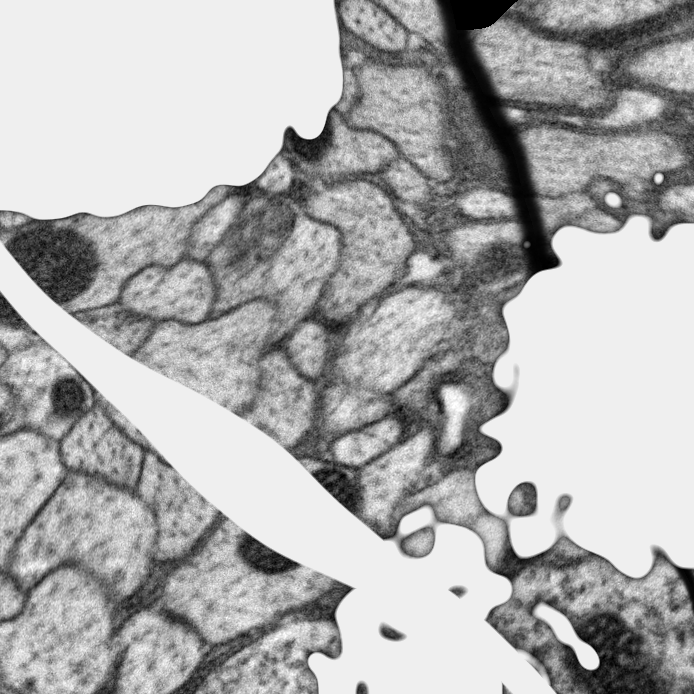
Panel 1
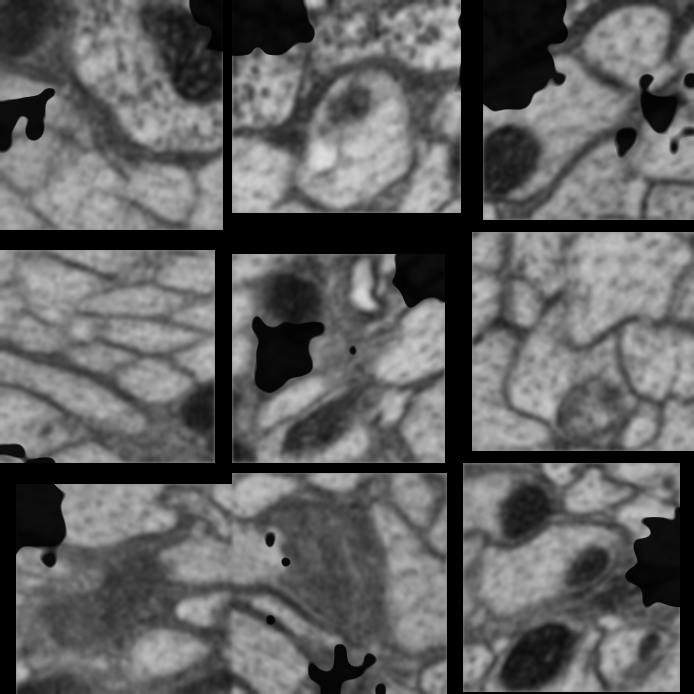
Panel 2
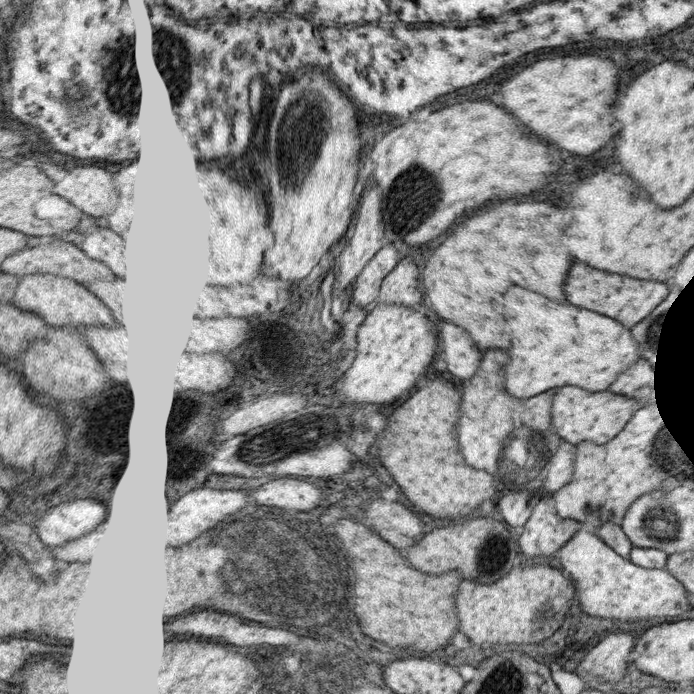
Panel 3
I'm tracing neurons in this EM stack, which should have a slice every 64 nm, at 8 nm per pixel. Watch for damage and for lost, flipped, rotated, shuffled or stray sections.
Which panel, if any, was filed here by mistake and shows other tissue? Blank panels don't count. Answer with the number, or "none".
none

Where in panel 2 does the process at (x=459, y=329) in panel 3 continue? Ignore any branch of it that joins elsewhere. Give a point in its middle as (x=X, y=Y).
(x=527, y=307)

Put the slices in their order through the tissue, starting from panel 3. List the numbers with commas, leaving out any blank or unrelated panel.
3, 2, 1

